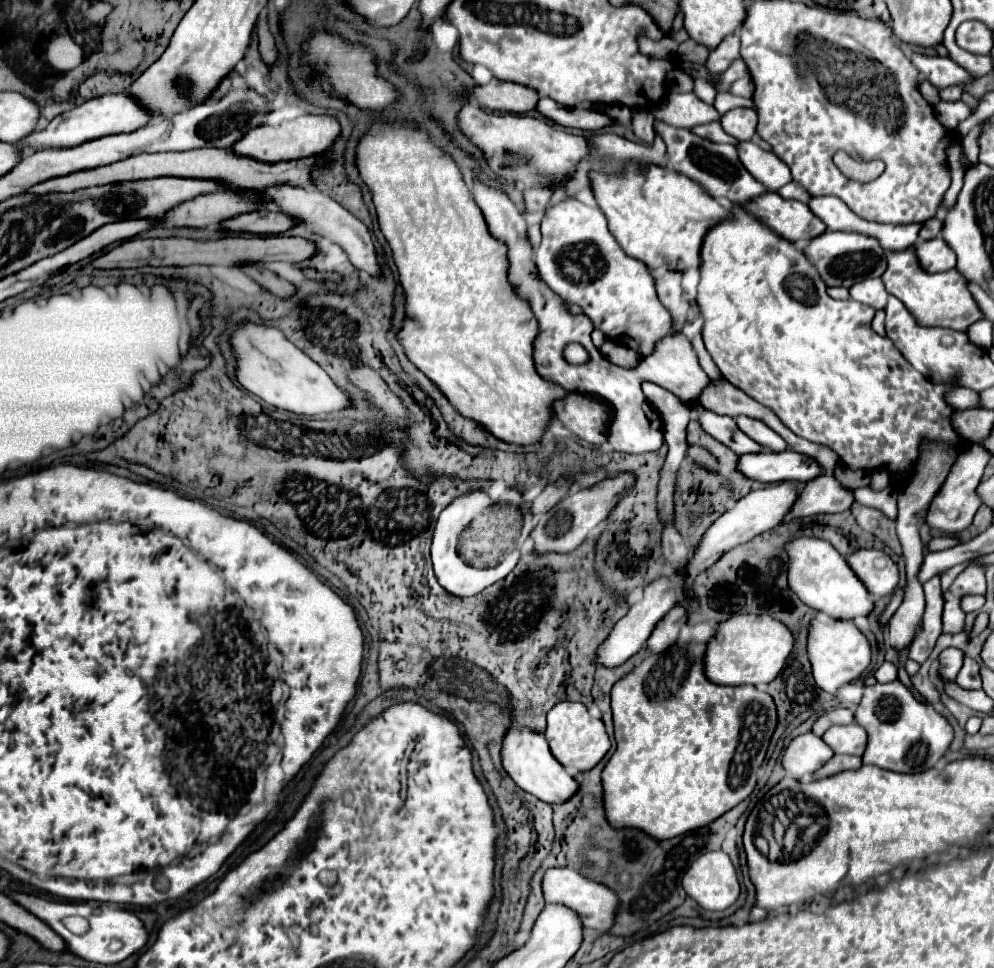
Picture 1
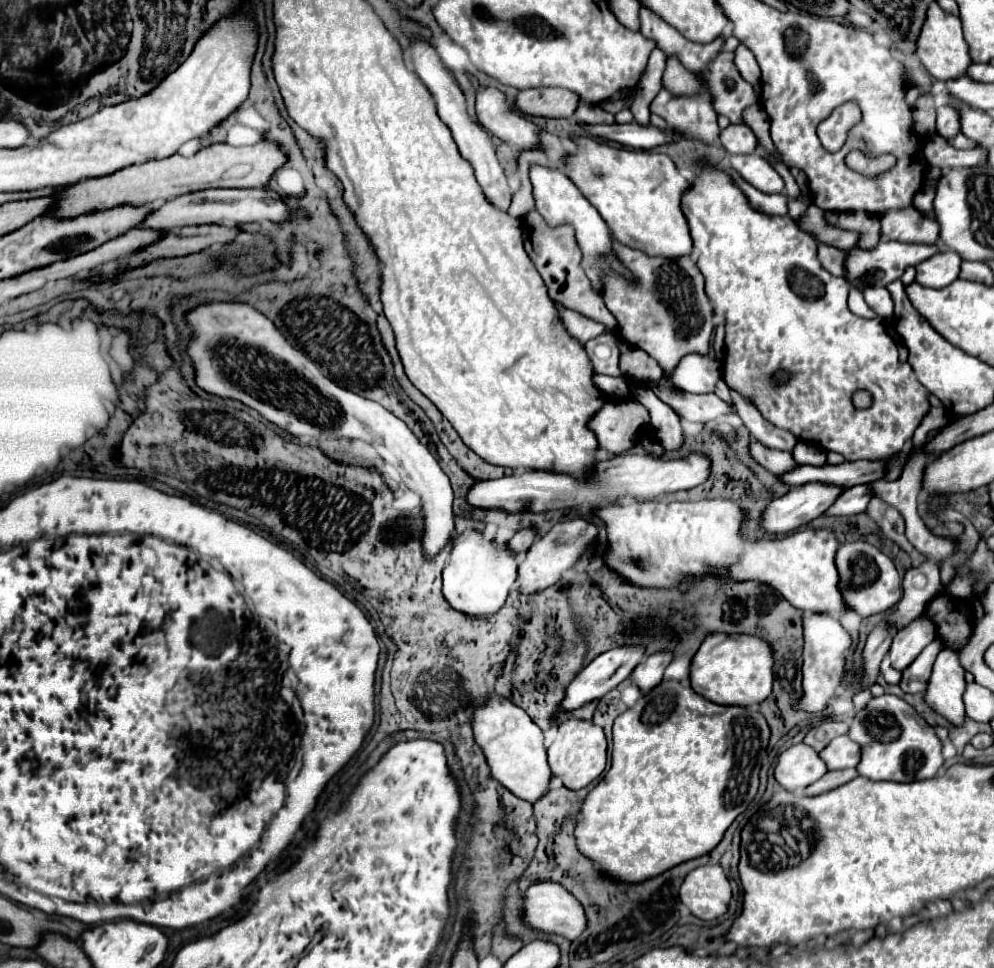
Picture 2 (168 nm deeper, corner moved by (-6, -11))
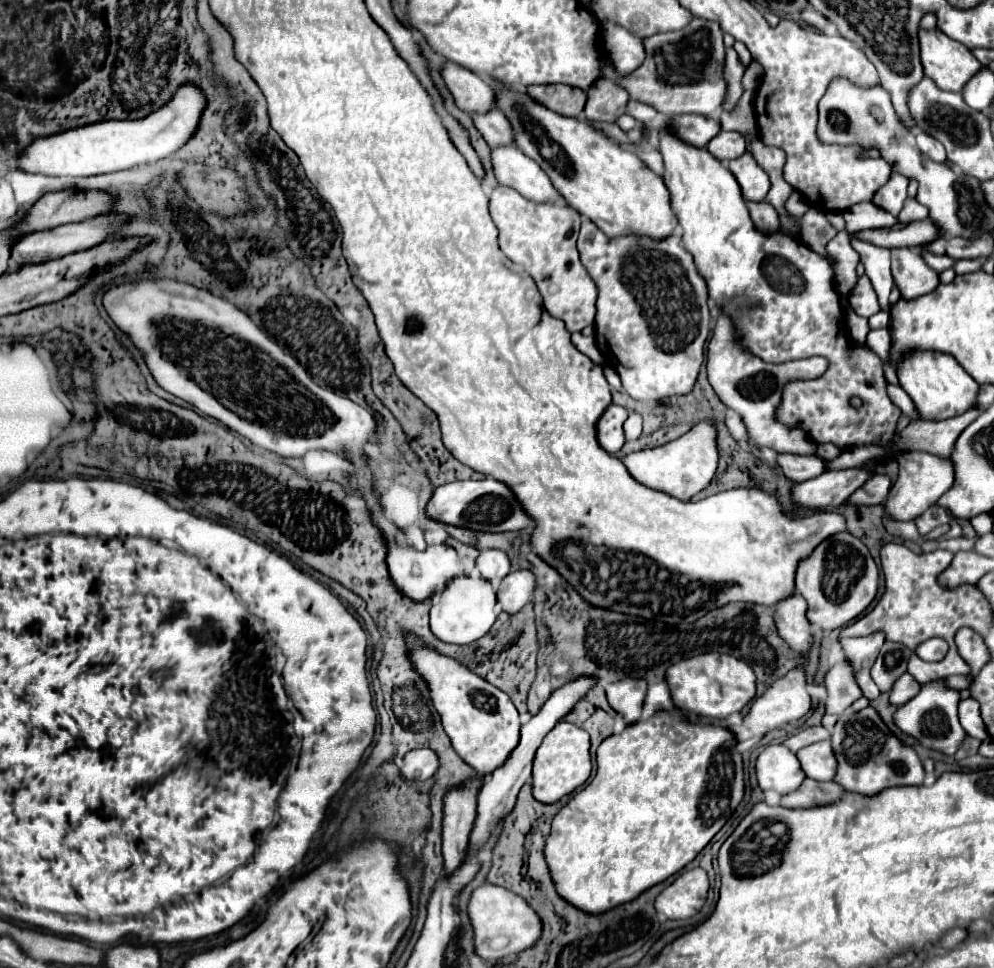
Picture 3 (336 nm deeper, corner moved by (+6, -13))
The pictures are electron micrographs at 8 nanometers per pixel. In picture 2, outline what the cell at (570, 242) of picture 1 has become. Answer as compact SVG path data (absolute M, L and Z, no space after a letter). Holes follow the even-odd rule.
M545 165L529 167L529 179L531 179L531 185L533 185L535 209L545 217L545 221L551 227L557 227L557 225L563 225L563 223L569 223L569 225L575 227L577 243L583 251L583 269L587 271L587 277L589 277L593 289L599 291L599 293L603 291L601 271L605 271L605 269L615 269L629 279L629 271L619 263L619 259L611 251L613 239L611 239L609 227L605 225L601 215L597 215L597 209L591 207L591 203L581 195L581 191L577 191L577 187L571 183L571 179L563 171L551 169L551 167L545 167Z

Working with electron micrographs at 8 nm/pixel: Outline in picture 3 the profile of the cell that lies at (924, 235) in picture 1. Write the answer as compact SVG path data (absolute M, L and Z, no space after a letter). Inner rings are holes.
M857 203L853 209L847 209L843 213L847 231L863 231L863 229L879 229L879 227L891 227L897 225L899 219L893 217L889 211L873 205L873 203Z

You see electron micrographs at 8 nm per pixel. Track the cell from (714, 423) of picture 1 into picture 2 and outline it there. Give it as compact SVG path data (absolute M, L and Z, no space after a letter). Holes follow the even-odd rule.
M757 441L751 443L751 455L757 463L761 463L765 469L769 469L775 475L783 475L787 471L793 471L797 467L795 459L791 453L787 451L777 451L777 449L769 449Z

